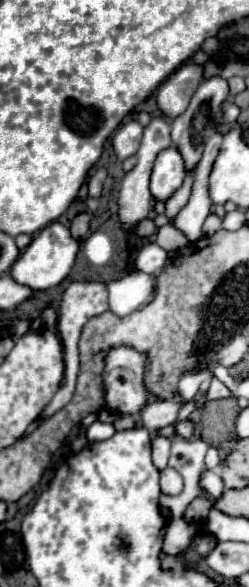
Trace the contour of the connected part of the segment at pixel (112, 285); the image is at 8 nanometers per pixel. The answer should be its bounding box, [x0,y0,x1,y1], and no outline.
[107,272,157,316]

